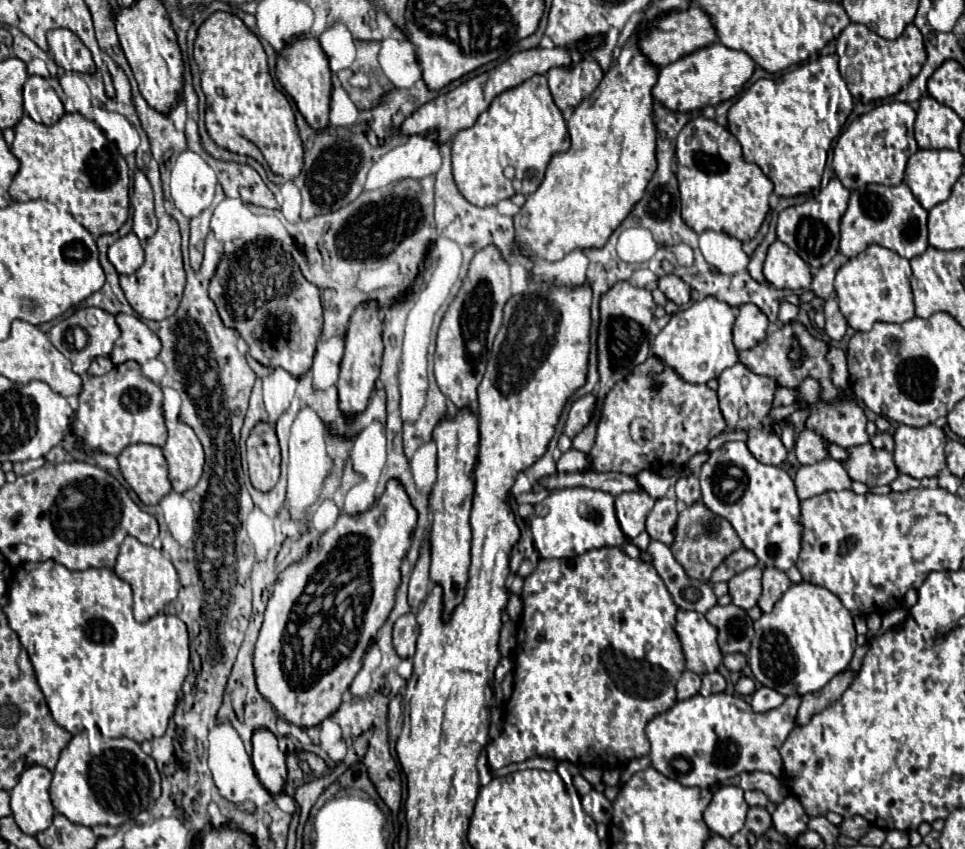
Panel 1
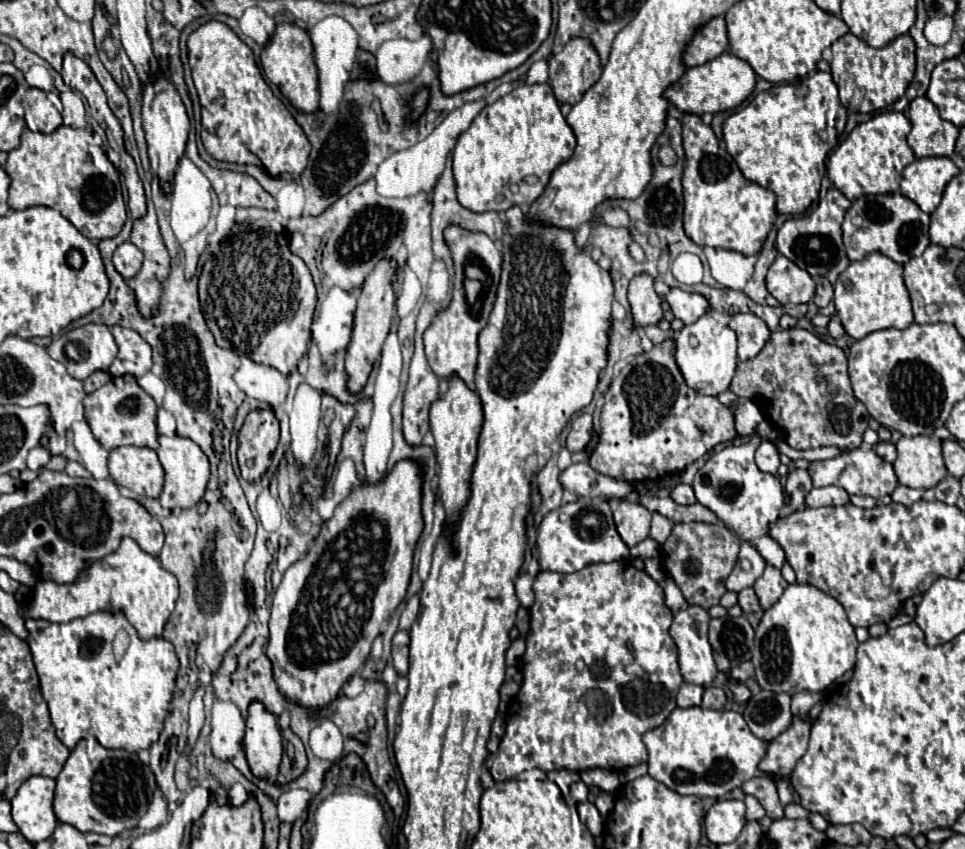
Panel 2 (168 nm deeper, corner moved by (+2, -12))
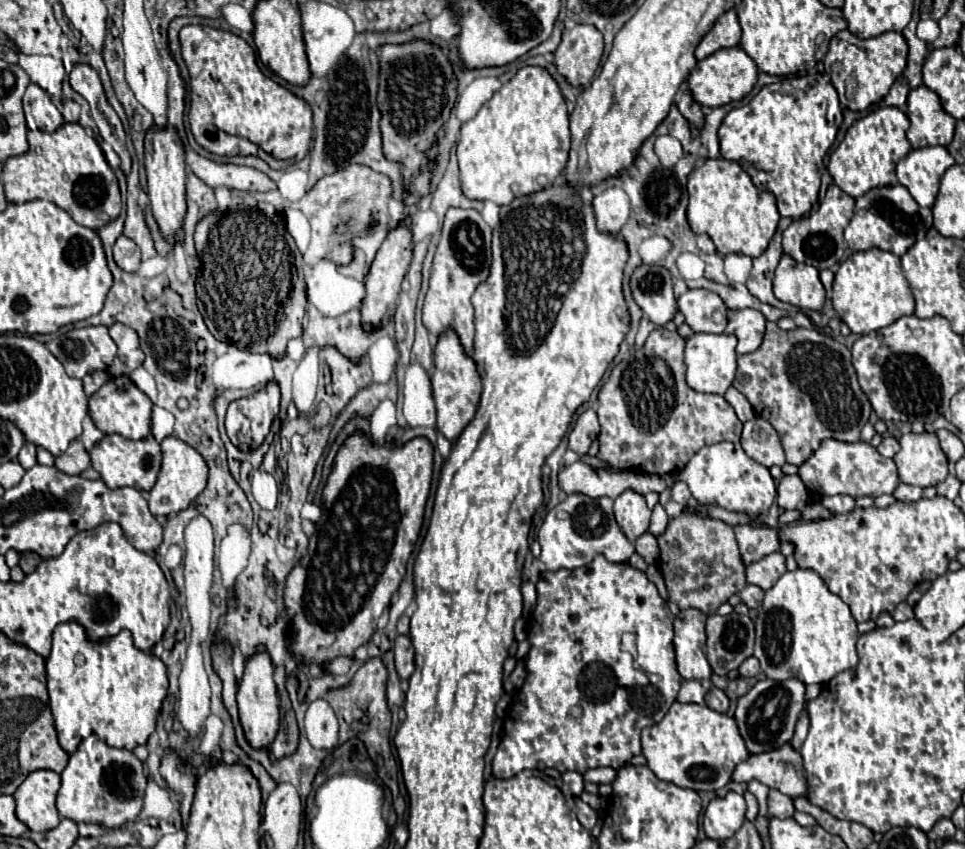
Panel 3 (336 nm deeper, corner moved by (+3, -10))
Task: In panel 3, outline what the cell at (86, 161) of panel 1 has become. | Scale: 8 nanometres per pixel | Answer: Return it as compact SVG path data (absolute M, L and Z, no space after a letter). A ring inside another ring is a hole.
M65 123L53 133L45 131L29 131L29 151L23 155L9 157L3 163L1 181L5 185L5 197L9 203L27 203L33 199L45 199L61 209L65 209L79 225L85 225L93 231L99 231L107 223L119 217L121 213L121 195L119 195L119 183L115 176L115 170L109 167L107 159L97 140L87 135L85 129L79 123Z

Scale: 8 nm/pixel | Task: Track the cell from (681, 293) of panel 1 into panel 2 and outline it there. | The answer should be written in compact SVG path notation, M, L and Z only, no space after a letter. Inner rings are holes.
M672 289L664 299L670 303L674 317L684 321L684 325L692 325L694 321L698 321L698 317L702 317L710 309L706 297L682 289Z

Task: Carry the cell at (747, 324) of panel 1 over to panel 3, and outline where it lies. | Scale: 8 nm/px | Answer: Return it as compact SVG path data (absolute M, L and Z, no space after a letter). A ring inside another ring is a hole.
M741 309L731 313L725 333L735 333L735 337L739 339L737 353L743 355L743 353L755 351L761 345L765 335L765 323L767 321L759 311Z

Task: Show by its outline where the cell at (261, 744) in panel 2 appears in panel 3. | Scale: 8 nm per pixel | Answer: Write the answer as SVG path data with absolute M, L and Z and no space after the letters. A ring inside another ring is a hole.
M257 651L257 655L253 655L253 659L245 663L243 681L239 683L237 691L237 703L239 703L239 719L249 745L253 749L269 749L279 731L279 695L273 681L273 665L269 655L265 655L265 651Z

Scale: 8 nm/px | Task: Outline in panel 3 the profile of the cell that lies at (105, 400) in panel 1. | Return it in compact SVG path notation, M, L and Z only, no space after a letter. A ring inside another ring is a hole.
M121 375L107 381L95 395L89 397L89 415L99 431L105 435L121 435L127 439L145 439L151 435L151 399L137 389L129 377Z

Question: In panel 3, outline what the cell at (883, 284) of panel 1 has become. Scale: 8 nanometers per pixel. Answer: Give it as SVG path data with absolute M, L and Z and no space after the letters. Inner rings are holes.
M869 249L853 253L841 263L833 281L833 309L847 323L851 333L867 335L875 329L887 327L903 315L911 315L915 299L911 287L901 271L901 259L889 251Z

